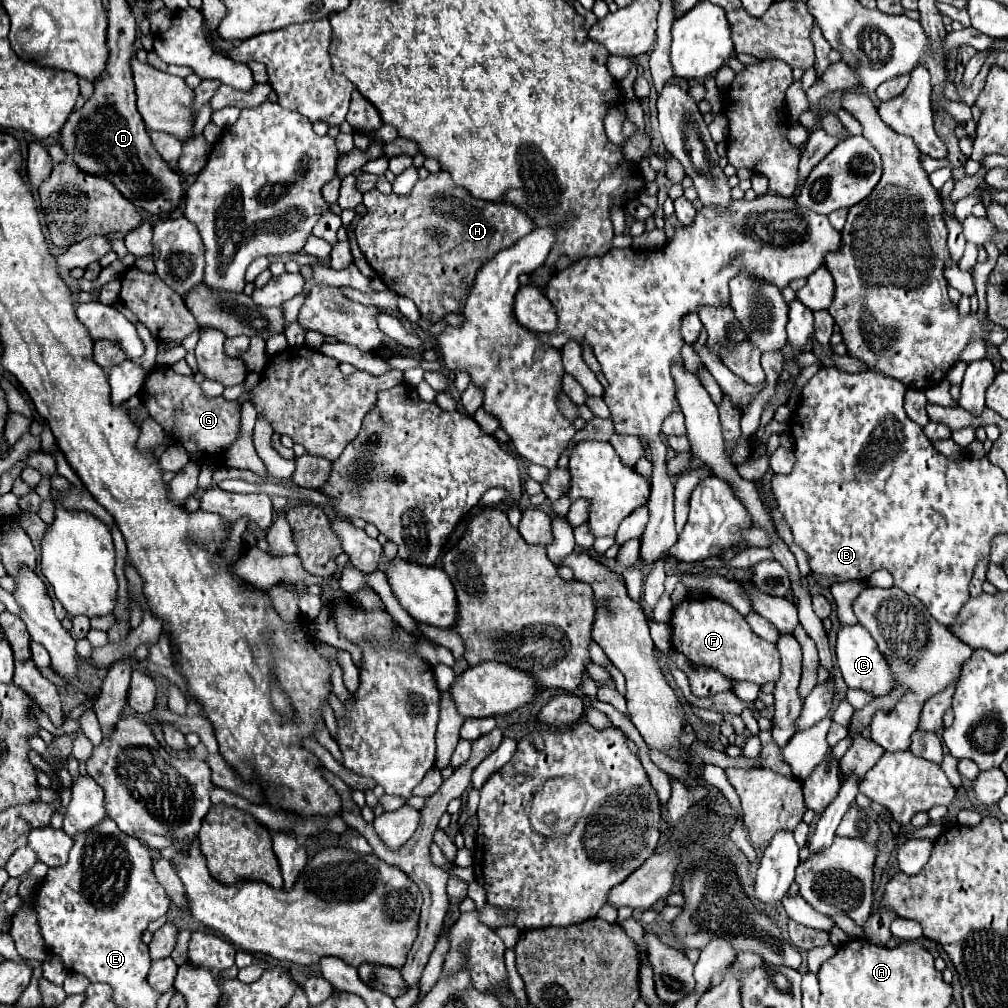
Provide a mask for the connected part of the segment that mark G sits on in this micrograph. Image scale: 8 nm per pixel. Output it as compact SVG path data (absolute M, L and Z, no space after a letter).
M154 368L146 384L142 388L144 406L150 416L172 434L174 440L184 442L188 438L196 440L200 450L210 456L218 458L226 452L226 448L236 440L240 430L240 408L236 402L228 402L220 398L204 398L200 386L194 382L192 376L180 376L172 368Z

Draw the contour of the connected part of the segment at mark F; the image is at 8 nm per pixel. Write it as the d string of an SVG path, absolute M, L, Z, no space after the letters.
M686 596L678 606L672 608L672 650L684 654L692 664L712 668L724 674L728 680L748 680L758 686L776 682L780 676L780 654L774 644L758 638L746 618L738 614L730 604L706 596Z

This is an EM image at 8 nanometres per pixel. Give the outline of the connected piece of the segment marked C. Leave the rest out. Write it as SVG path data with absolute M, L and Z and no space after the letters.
M856 624L856 626L842 626L838 632L838 644L836 644L836 656L838 656L838 666L842 670L844 682L850 688L860 688L872 696L884 696L892 690L894 686L894 674L884 658L884 654L878 650L874 638L870 636L870 632Z

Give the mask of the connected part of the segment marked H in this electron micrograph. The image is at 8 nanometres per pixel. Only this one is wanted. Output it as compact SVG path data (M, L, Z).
M448 172L428 174L406 196L382 194L374 188L364 194L364 206L368 212L354 228L362 254L386 288L414 300L422 318L430 322L458 312L476 270L534 228L516 206L482 202L456 186Z

